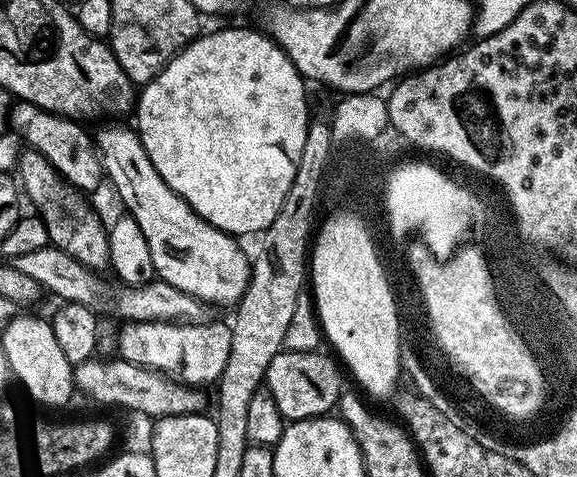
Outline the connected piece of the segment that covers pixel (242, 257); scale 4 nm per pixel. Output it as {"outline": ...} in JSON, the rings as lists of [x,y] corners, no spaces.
{"outline":[[[103,125],[94,134],[106,180],[111,180],[119,201],[126,212],[141,227],[149,245],[155,277],[185,291],[199,301],[214,306],[234,306],[243,298],[251,282],[252,258],[238,245],[230,233],[213,227],[204,217],[197,215],[153,167],[153,159],[145,151],[138,132],[123,125]]]}

